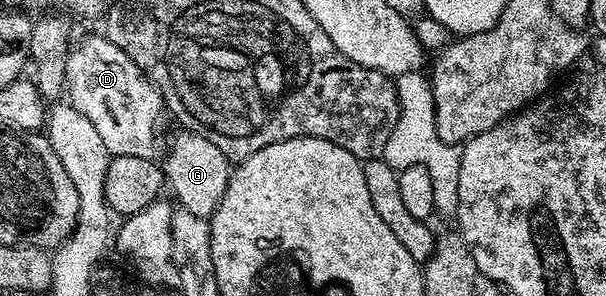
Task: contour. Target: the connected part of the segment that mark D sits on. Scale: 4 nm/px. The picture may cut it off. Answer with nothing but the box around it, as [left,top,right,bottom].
[65,34,167,160]

